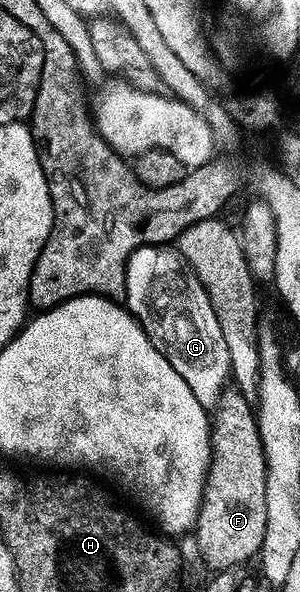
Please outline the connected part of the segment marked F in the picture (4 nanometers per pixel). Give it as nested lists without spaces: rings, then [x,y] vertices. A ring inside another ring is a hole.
[[[237,390],[217,397],[218,409],[212,412],[210,425],[210,461],[206,470],[206,485],[202,488],[202,504],[198,508],[198,520],[194,523],[192,537],[198,543],[198,552],[210,570],[236,568],[245,565],[259,555],[264,540],[265,522],[265,452],[255,421],[252,404]]]

